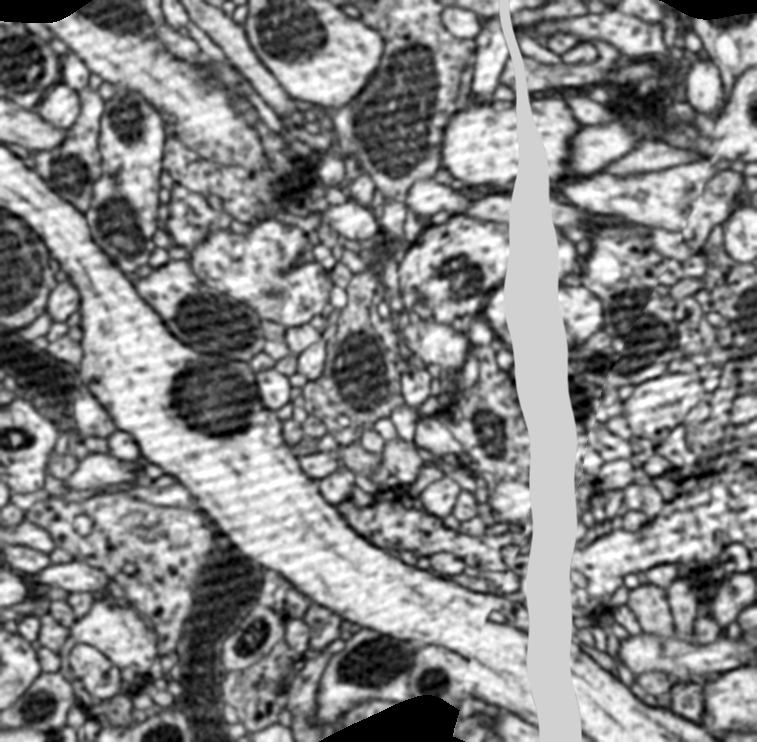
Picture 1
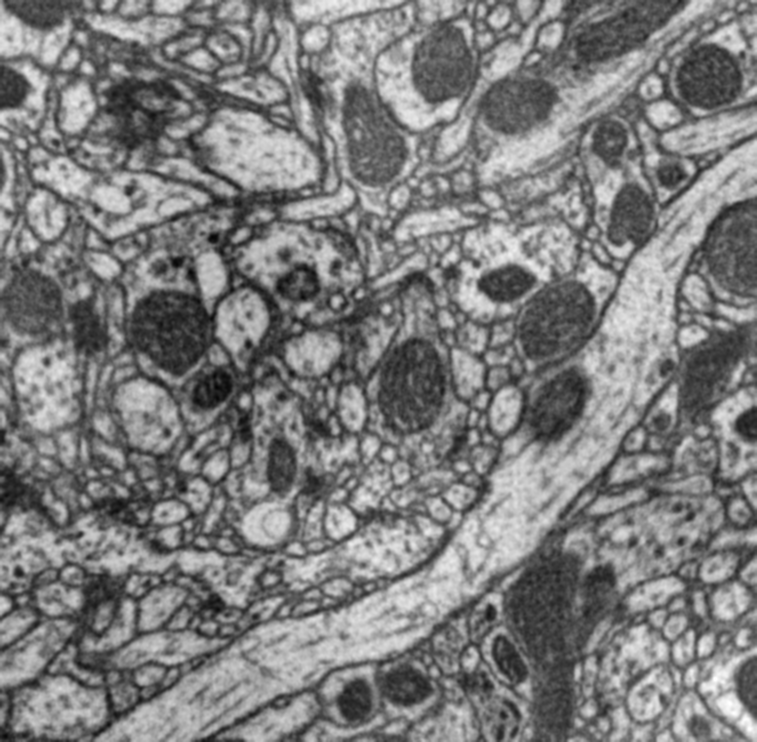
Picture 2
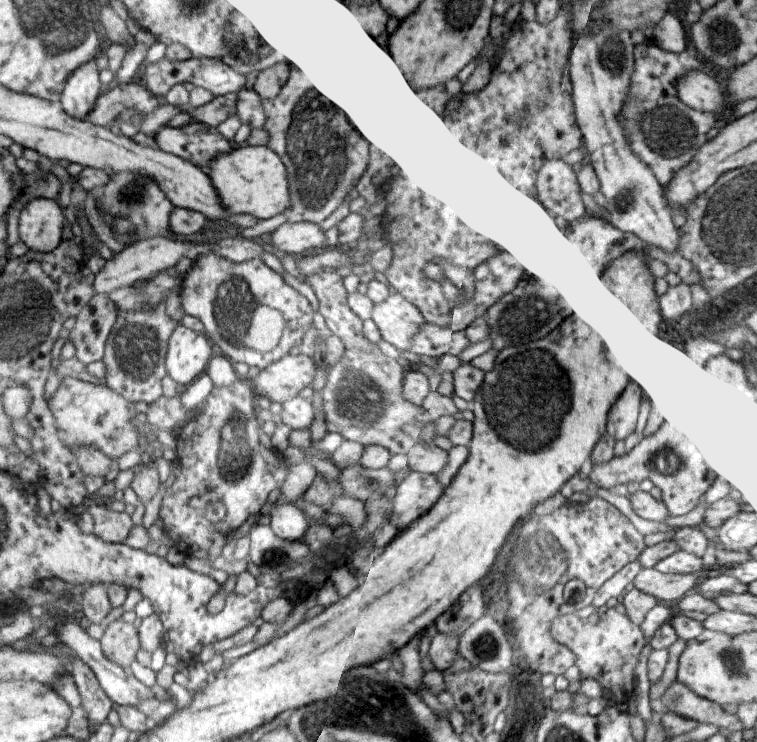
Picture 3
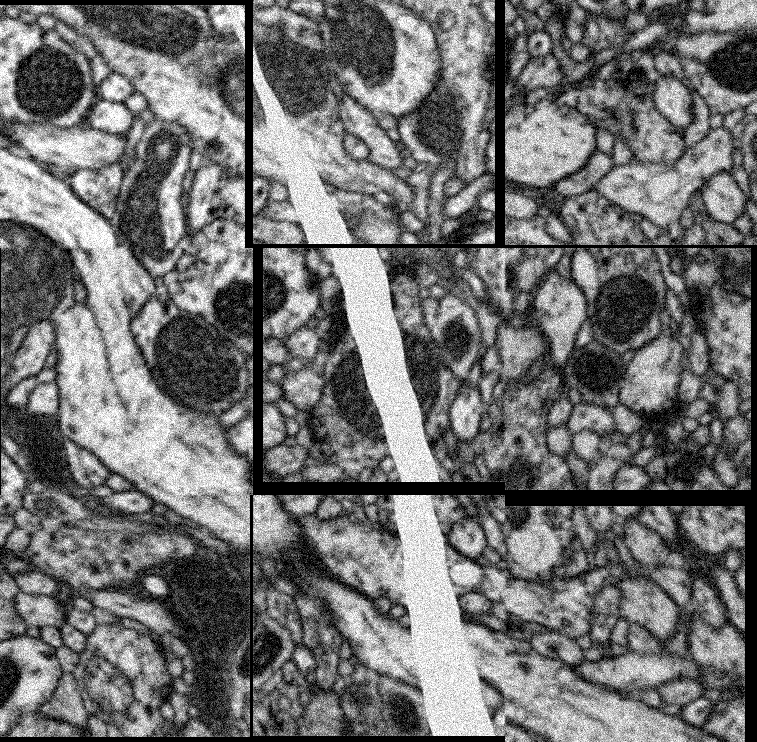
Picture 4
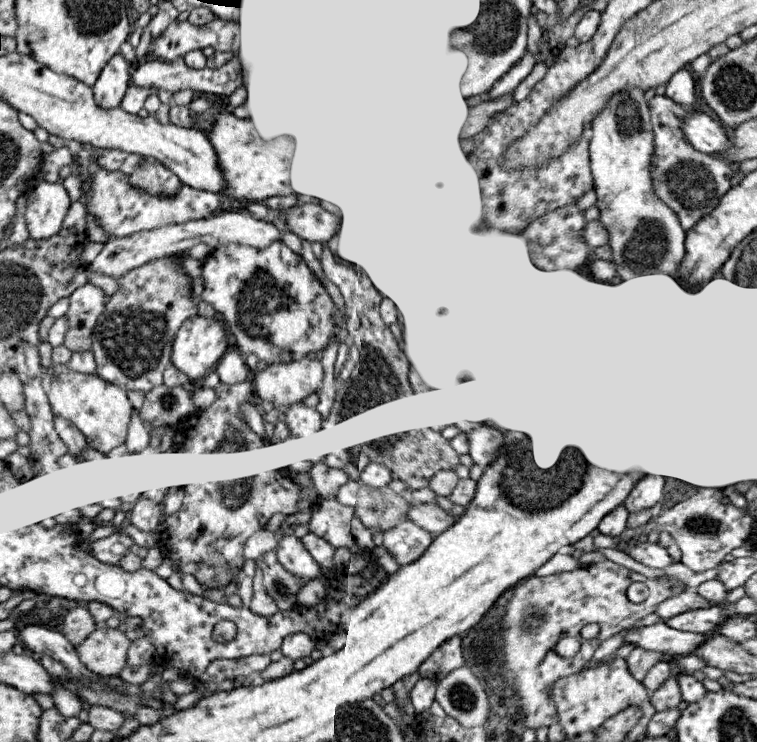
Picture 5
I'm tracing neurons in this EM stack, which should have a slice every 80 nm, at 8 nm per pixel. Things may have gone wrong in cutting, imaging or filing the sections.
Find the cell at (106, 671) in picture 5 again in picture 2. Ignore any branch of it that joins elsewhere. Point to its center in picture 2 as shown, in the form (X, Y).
(163, 601)

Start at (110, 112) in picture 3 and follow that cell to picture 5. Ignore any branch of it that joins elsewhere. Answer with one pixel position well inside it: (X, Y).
(152, 73)

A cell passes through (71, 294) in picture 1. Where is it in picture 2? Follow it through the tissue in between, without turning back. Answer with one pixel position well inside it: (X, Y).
(694, 289)

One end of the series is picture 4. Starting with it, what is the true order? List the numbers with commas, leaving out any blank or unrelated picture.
4, 2, 1, 5, 3

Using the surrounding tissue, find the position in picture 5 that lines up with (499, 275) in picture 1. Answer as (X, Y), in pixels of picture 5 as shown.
(226, 304)

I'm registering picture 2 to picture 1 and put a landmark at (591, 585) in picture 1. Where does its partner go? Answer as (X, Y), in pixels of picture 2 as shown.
(217, 584)

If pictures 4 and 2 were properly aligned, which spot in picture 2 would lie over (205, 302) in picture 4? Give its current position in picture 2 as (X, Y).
(546, 273)

